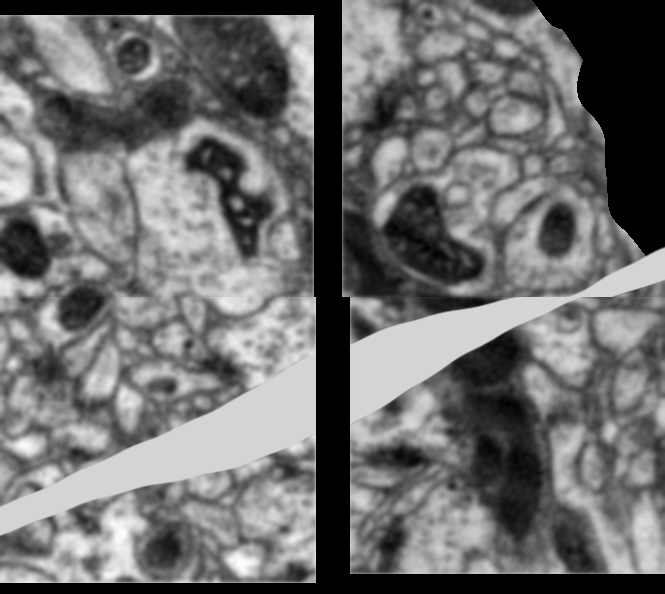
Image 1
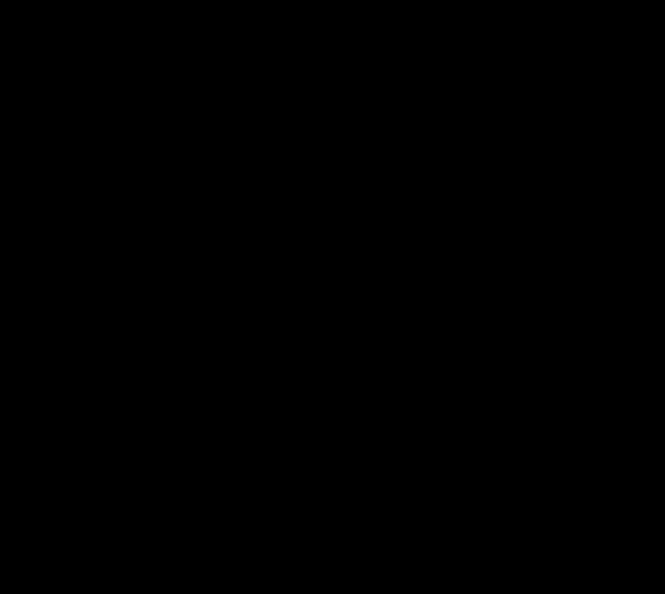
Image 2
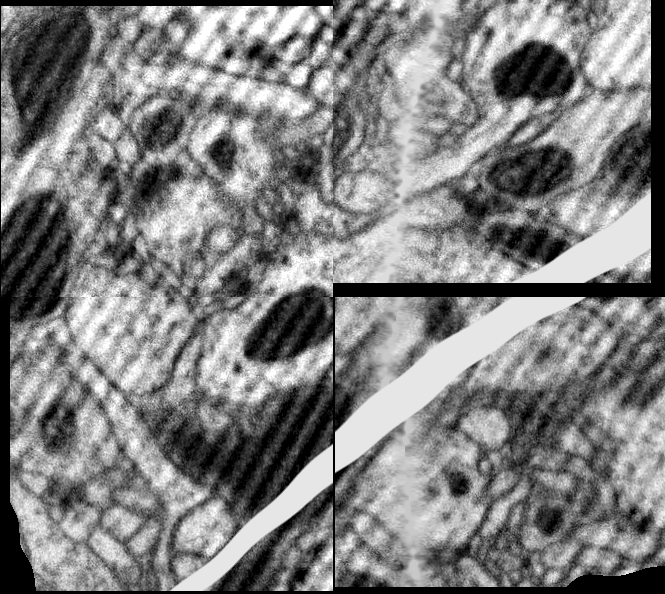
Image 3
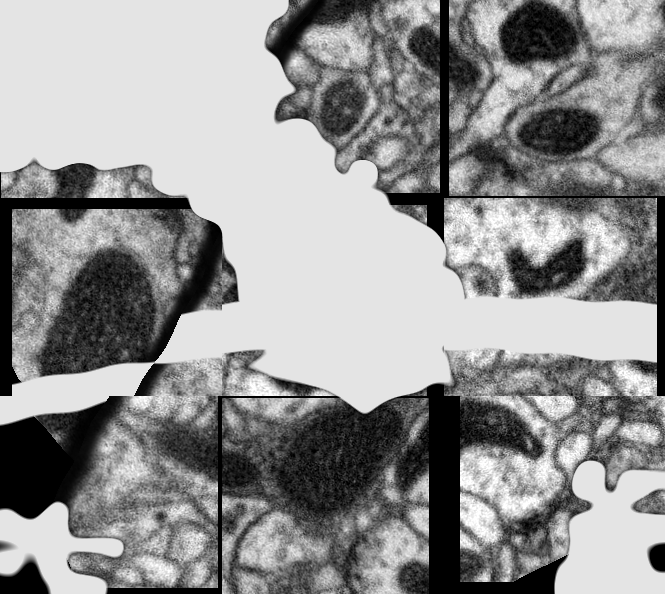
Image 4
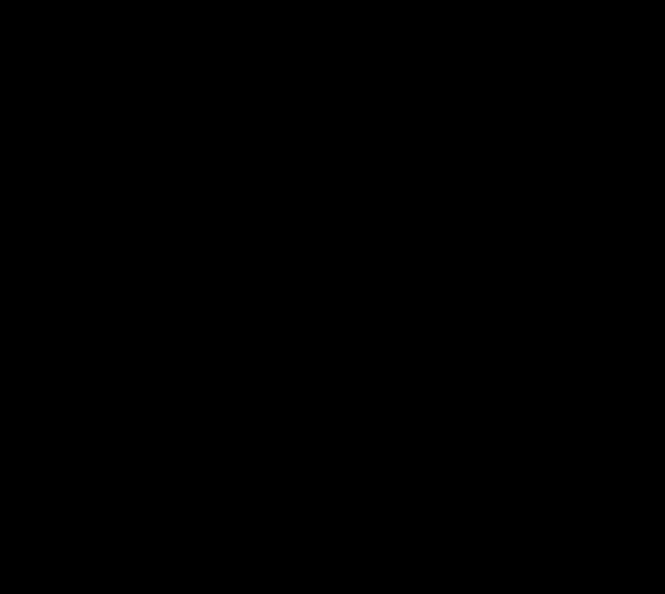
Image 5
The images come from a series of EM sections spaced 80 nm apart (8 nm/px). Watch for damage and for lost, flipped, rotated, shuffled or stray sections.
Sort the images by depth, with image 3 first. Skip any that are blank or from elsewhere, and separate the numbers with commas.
3, 4, 1

